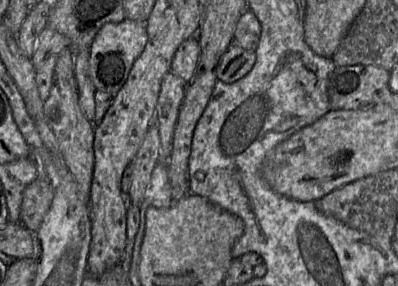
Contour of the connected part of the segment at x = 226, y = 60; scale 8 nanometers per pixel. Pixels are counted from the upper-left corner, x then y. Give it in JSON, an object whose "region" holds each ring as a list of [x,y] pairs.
{"region":[[[232,41],[216,66],[216,78],[226,84],[234,83],[252,69],[255,61],[255,50],[243,49]]]}

